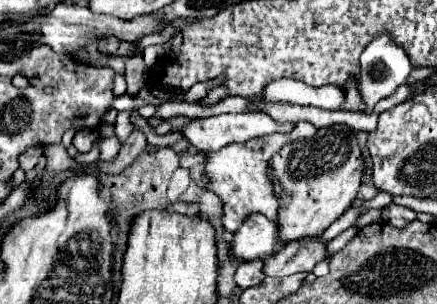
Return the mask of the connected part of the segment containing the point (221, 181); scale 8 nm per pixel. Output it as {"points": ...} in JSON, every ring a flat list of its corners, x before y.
{"points":[[296,123,296,127,290,133,270,133,264,137,250,139,246,143,230,143,230,145,222,147,220,151,214,151,208,155,206,173,212,179,208,189,214,191,224,203,224,227,226,227,226,231,234,233,236,229,240,229,244,219,252,213,262,213,268,219,276,221,280,199,274,193,272,179,268,177,268,171,270,171,268,163,286,143,292,143,298,139,310,139,310,137,314,137,314,133,316,133,314,125]]}

